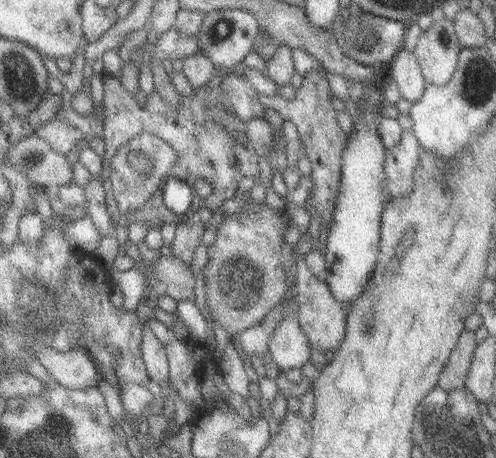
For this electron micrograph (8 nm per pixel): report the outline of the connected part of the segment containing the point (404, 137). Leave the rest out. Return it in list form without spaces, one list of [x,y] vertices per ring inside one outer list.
[[[404,127],[399,142],[389,147],[384,156],[385,184],[389,197],[401,199],[413,187],[412,172],[418,161],[418,152],[421,150],[417,139],[409,127]]]

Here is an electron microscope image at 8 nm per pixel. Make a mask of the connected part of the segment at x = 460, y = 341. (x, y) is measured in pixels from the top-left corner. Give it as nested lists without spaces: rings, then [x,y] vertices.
[[[465,329],[461,331],[444,367],[438,374],[436,388],[444,392],[464,389],[465,375],[475,347],[474,332]]]

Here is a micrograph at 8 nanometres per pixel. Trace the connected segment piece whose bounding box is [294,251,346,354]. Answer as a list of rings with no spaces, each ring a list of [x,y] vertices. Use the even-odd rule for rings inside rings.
[[[303,251],[294,255],[295,272],[295,303],[296,319],[299,330],[305,335],[310,350],[320,350],[329,354],[335,350],[344,335],[345,308],[341,306],[329,292],[324,280],[317,280],[305,266]]]

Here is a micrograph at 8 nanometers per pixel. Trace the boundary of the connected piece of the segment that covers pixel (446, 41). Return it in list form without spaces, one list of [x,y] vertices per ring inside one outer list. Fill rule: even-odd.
[[[443,17],[431,21],[412,51],[425,84],[445,84],[453,74],[461,48],[450,20]]]

